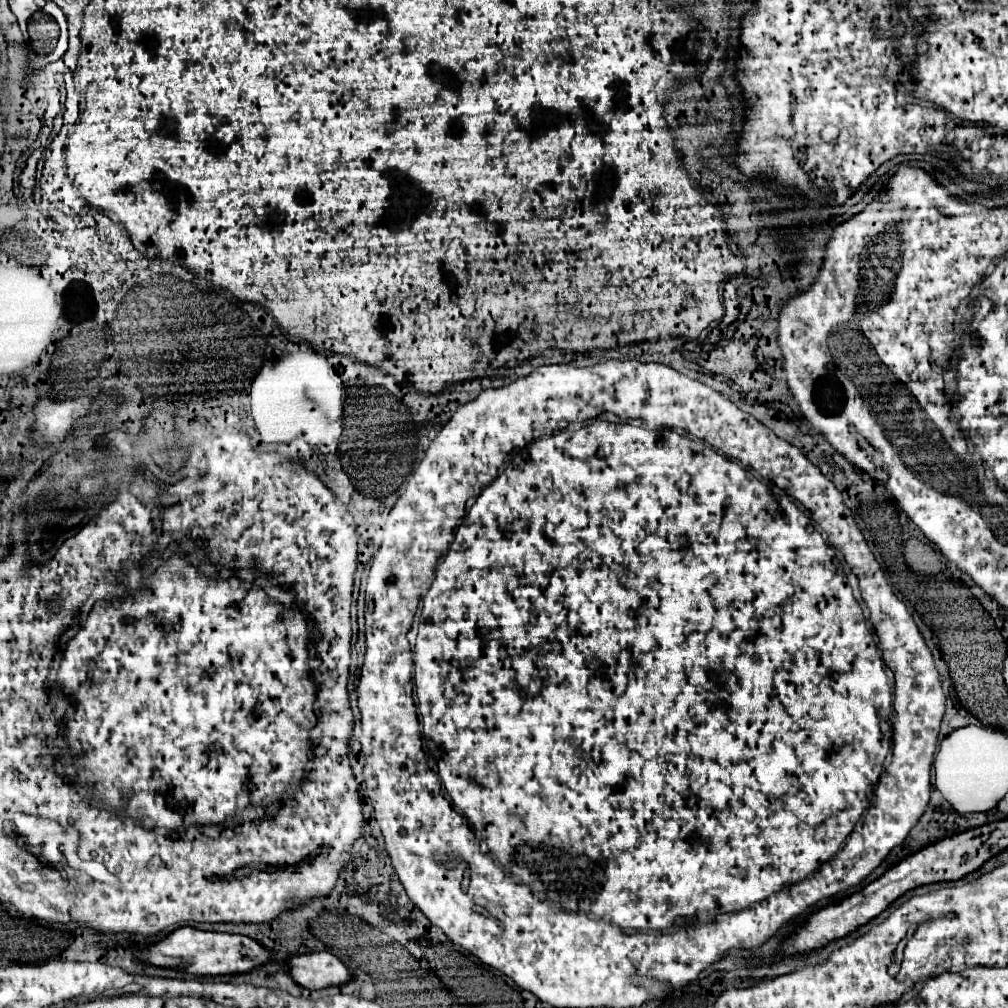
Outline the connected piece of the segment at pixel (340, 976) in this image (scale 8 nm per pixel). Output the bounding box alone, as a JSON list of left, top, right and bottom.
[289,952,353,990]

